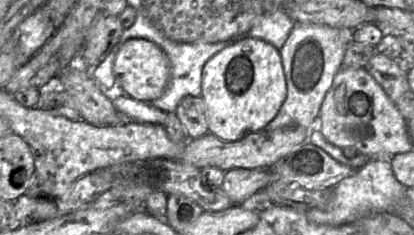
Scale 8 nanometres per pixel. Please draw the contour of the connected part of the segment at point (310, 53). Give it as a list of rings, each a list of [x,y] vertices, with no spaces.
[[[296,22],[284,46],[280,49],[287,83],[287,96],[276,117],[263,131],[291,125],[317,127],[326,93],[335,75],[343,67],[345,52],[353,41],[353,30],[328,25]]]

